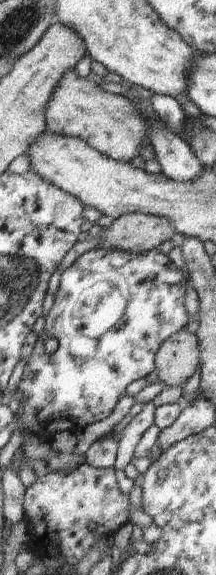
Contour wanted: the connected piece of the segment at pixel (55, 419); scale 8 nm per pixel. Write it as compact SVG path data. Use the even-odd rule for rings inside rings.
M96 248L79 256L61 274L61 284L54 295L53 308L47 314L45 329L38 336L16 388L23 394L25 402L16 413L21 420L19 426L23 439L36 436L41 442L50 442L57 432L78 432L93 422L106 420L119 398L126 394L127 386L146 378L156 369L155 354L161 342L177 334L181 328L189 327L185 309L185 295L189 288L185 271L157 250L135 255L123 250ZM48 338L56 338L59 343L59 348L52 354L47 354L43 347Z

